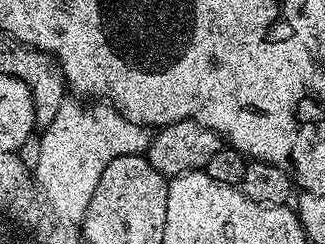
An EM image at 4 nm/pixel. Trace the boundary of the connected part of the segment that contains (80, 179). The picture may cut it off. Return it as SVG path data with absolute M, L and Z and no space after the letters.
M68 99L60 103L56 119L41 130L38 141L38 162L32 165L33 179L41 196L54 213L64 222L78 223L92 203L96 183L104 175L104 167L112 159L124 155L142 155L150 146L151 130L145 125L137 125L126 120L117 109L106 103L90 103L85 109L78 99Z

